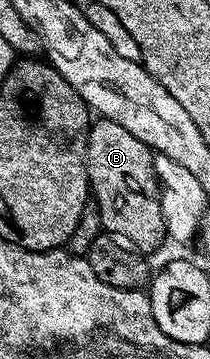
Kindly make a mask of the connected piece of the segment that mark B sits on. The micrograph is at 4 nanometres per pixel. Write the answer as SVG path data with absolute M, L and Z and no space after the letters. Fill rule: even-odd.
M100 117L87 131L87 180L94 205L99 205L104 231L126 240L140 252L155 250L165 242L167 229L159 203L153 151L113 120Z

